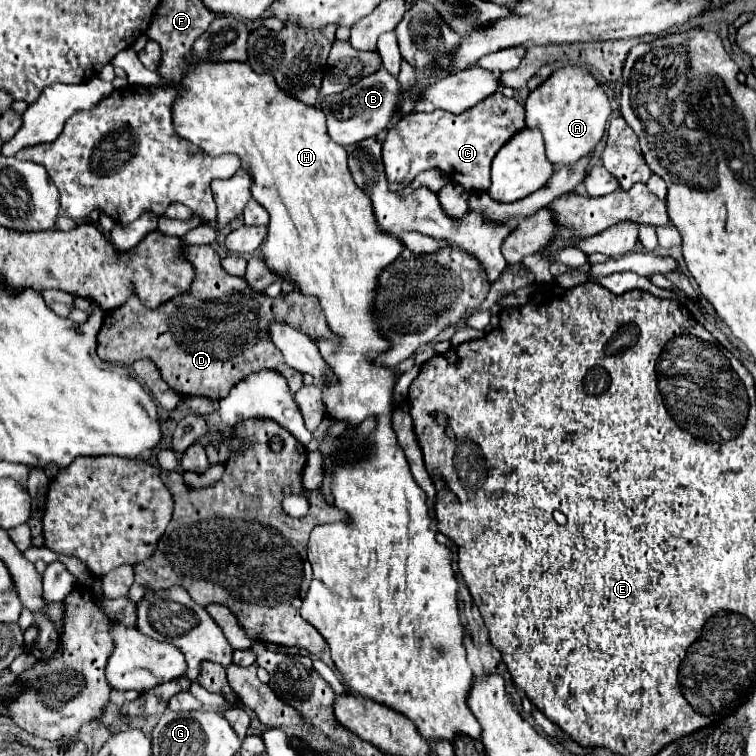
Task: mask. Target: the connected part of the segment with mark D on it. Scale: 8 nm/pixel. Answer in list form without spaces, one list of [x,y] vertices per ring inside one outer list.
[[[187,245],[183,247],[183,257],[193,265],[195,279],[189,291],[173,297],[171,301],[159,305],[157,309],[147,309],[143,303],[131,295],[121,307],[109,311],[105,315],[103,327],[97,335],[99,341],[99,357],[107,363],[121,363],[131,367],[137,359],[151,359],[155,361],[157,369],[161,371],[161,377],[167,381],[167,385],[177,391],[179,395],[201,395],[209,399],[223,399],[229,395],[231,387],[239,383],[243,377],[257,373],[261,369],[273,369],[269,367],[269,323],[285,321],[293,325],[295,329],[301,329],[305,335],[309,335],[313,341],[317,339],[329,339],[333,337],[325,319],[323,311],[315,297],[305,297],[299,291],[293,291],[289,295],[279,295],[275,299],[267,297],[265,293],[255,293],[247,287],[245,279],[229,275],[221,267],[221,259],[215,253],[211,245]]]

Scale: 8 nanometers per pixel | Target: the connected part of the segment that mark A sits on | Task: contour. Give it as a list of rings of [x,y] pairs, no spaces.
[[[561,67],[541,87],[529,93],[527,127],[539,129],[545,137],[547,159],[553,165],[571,165],[593,151],[605,133],[611,105],[605,91],[585,67]]]

